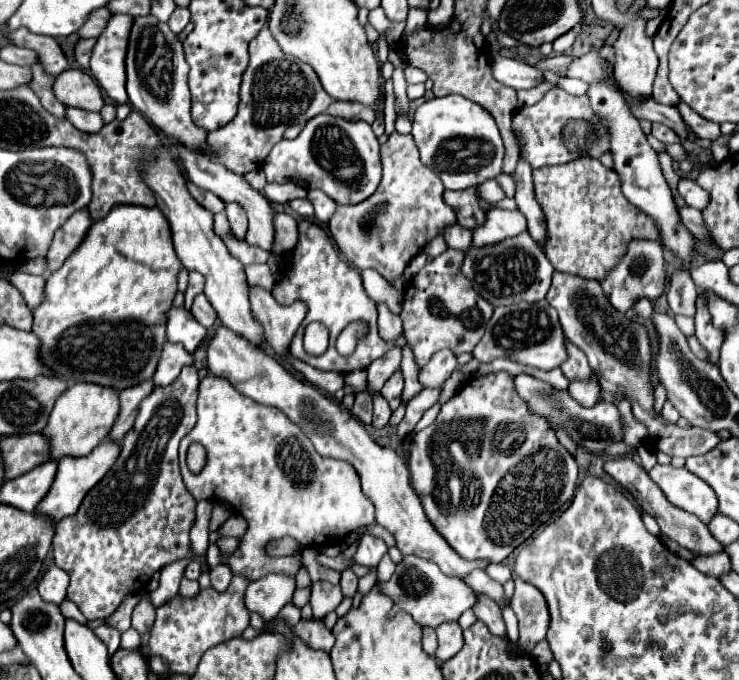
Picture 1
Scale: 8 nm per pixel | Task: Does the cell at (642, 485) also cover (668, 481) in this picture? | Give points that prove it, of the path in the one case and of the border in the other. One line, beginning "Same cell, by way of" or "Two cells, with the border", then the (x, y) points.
Two cells, with the border (648, 472), (649, 477), (659, 486), (659, 489), (663, 491), (665, 497), (673, 505), (676, 505), (679, 509), (684, 509), (687, 513), (692, 513)

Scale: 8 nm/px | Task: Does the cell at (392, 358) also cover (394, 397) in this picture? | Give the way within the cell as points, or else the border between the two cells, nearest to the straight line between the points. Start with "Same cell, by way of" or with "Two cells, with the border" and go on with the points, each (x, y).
Two cells, with the border (381, 392), (387, 379), (395, 371), (400, 370)

